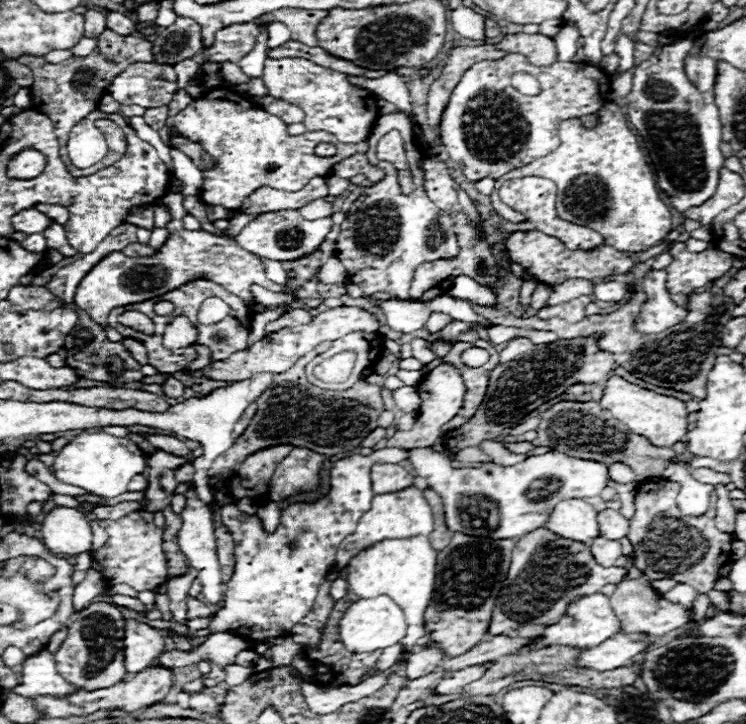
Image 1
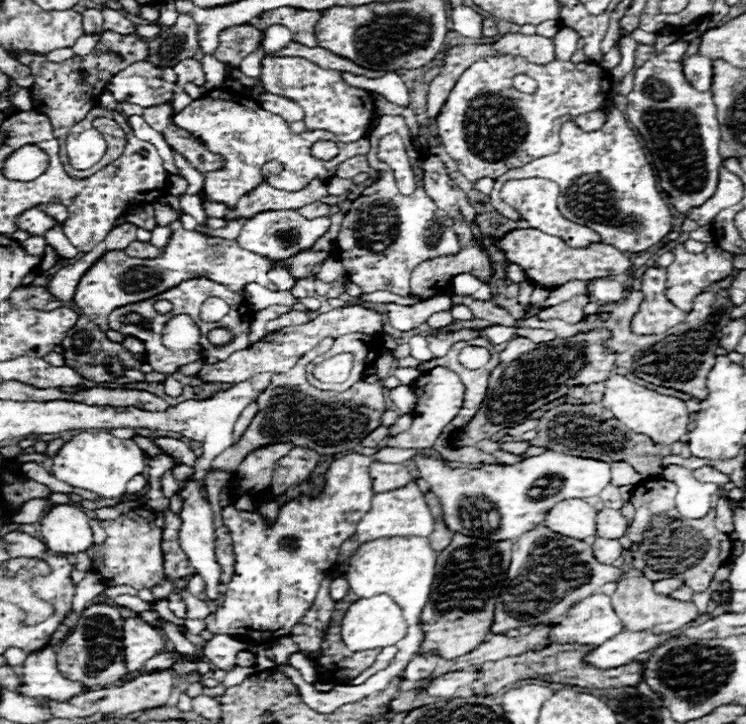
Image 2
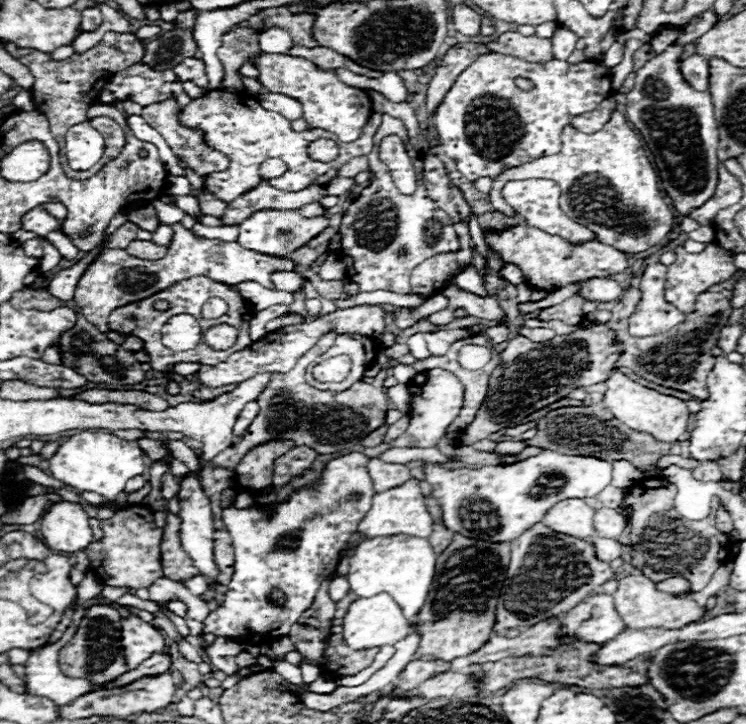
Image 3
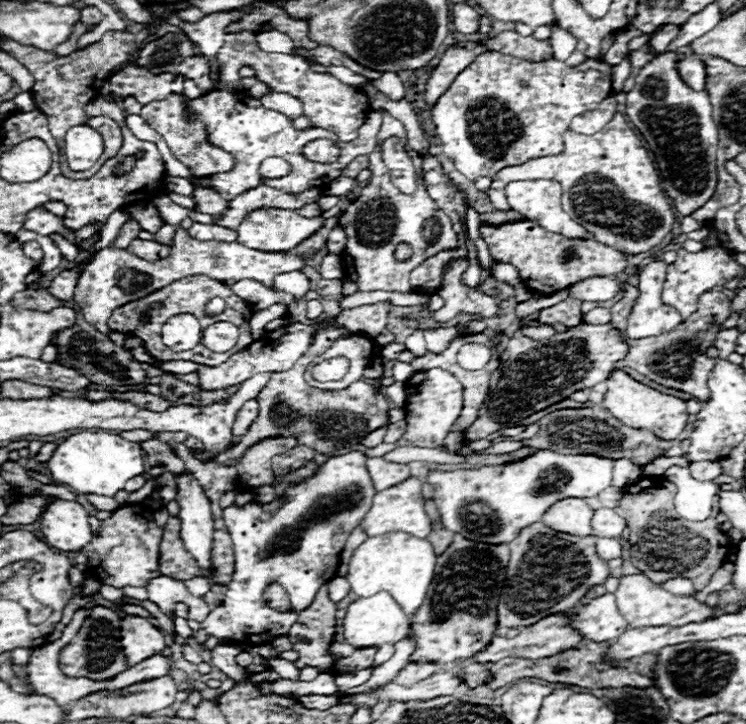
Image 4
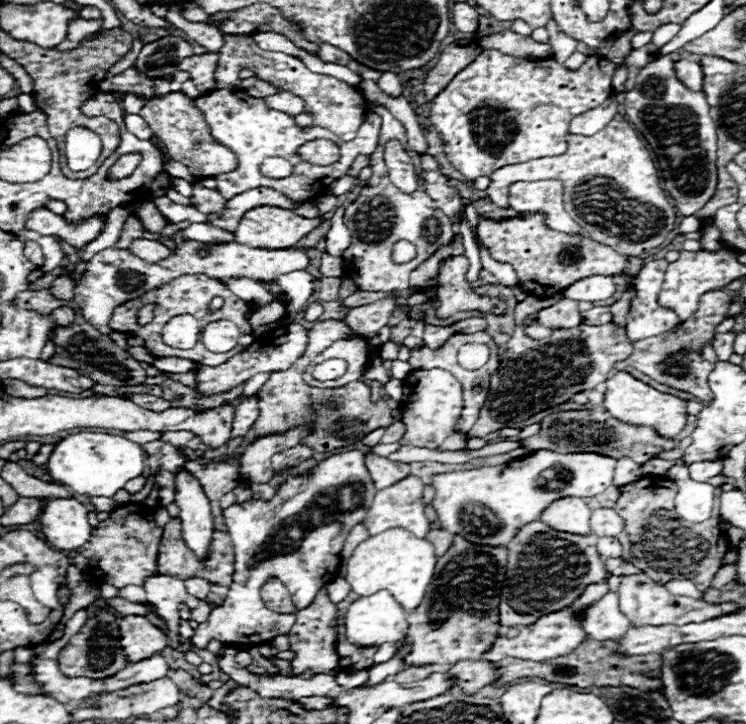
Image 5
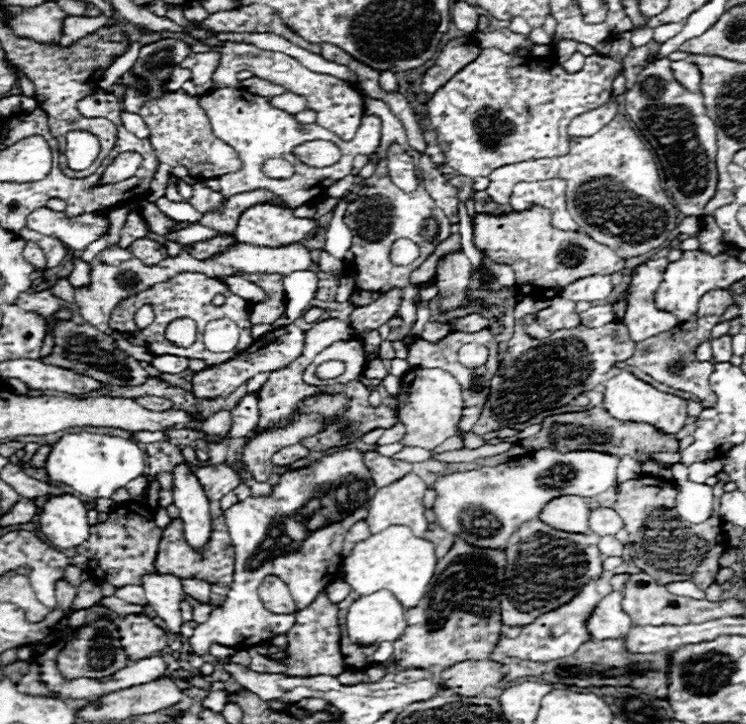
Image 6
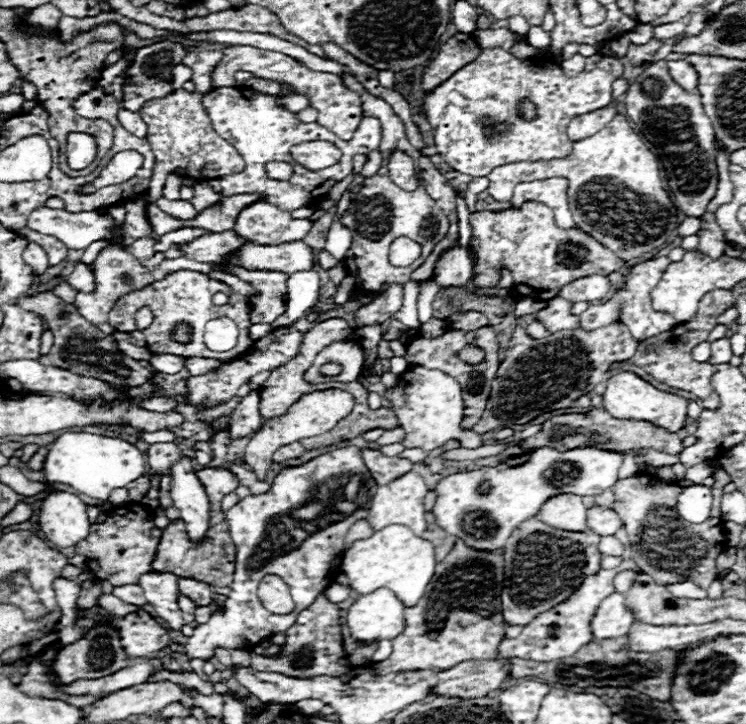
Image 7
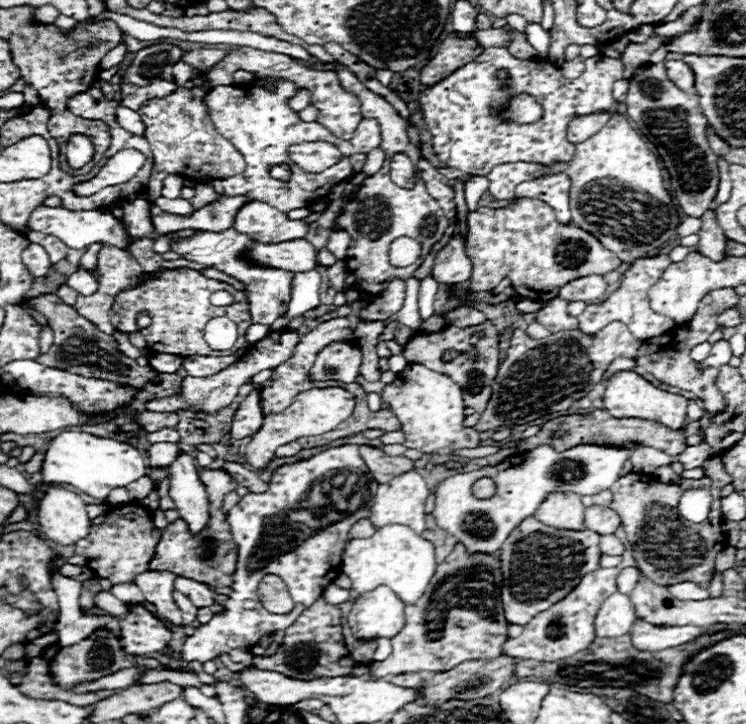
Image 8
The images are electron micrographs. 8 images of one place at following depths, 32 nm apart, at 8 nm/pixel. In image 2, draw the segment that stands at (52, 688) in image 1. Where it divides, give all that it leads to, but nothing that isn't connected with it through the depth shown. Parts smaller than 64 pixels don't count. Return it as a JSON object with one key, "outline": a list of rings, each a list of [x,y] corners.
{"outline":[[[44,646],[28,656],[24,662],[22,682],[20,694],[32,698],[52,698],[58,702],[66,702],[88,690],[84,682],[72,682],[60,674],[56,650],[50,646]]]}

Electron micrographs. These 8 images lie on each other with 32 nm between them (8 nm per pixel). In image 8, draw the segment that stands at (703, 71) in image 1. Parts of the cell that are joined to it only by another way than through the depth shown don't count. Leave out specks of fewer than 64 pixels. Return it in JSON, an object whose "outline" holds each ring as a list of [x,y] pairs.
{"outline":[[[668,60],[666,74],[684,92],[688,92],[694,86],[694,72],[682,60]]]}

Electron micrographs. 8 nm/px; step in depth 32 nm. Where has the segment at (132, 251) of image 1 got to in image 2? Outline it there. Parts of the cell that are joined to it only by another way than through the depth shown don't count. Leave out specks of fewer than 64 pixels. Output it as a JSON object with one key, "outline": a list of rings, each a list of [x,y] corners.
{"outline":[[[132,242],[132,246],[128,246],[124,252],[128,252],[130,256],[140,256],[140,258],[156,258],[160,256],[160,248],[152,246],[150,242]]]}

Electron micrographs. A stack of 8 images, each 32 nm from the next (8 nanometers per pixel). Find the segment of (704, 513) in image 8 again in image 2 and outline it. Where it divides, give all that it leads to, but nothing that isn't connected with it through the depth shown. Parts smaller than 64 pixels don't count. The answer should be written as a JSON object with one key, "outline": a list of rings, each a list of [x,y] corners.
{"outline":[[[676,464],[667,466],[661,478],[678,486],[676,508],[682,518],[704,518],[710,512],[712,496],[720,488],[712,482],[698,482],[690,470]]]}

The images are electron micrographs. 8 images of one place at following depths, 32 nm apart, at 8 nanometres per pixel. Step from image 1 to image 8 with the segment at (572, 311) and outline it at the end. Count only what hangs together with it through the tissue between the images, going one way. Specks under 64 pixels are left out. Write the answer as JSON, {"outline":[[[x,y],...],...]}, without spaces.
{"outline":[[[552,298],[550,302],[546,302],[544,308],[540,308],[536,312],[536,322],[546,326],[550,332],[576,330],[578,328],[578,320],[568,316],[566,306],[568,306],[568,302],[564,302],[562,298]]]}

